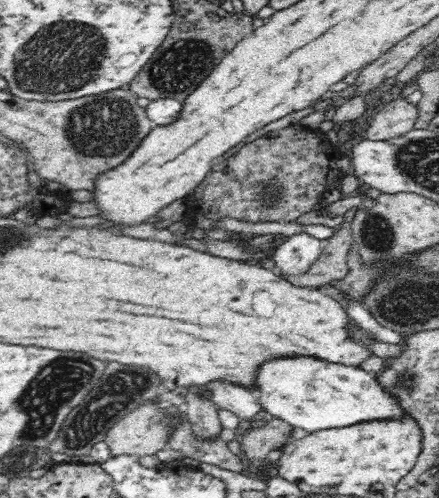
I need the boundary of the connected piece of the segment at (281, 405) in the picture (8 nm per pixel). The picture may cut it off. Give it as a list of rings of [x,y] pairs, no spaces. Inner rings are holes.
[[[312,358],[270,360],[262,364],[255,386],[267,416],[285,420],[301,433],[411,417],[376,375],[350,365],[326,364]]]

